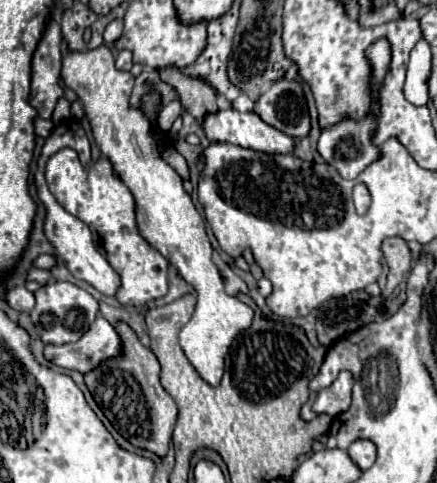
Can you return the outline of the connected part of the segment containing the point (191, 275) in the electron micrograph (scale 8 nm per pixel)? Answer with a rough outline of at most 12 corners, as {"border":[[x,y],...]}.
{"border":[[107,46],[69,52],[139,234],[195,290],[179,344],[209,386],[253,310],[225,292],[205,220]]}

